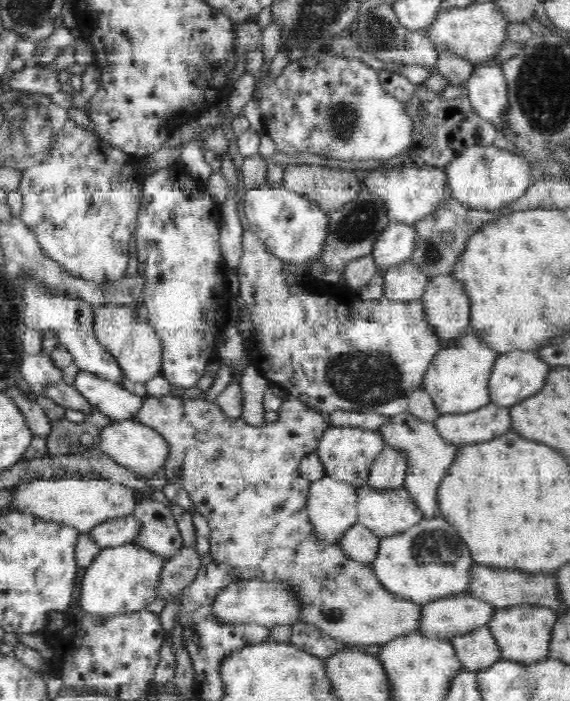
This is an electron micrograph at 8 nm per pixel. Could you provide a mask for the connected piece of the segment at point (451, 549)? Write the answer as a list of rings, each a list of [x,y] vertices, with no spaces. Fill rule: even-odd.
[[[441,515],[426,518],[400,534],[381,537],[373,569],[380,582],[394,594],[420,603],[467,594],[473,572],[478,566],[470,548],[458,536],[458,531]]]

